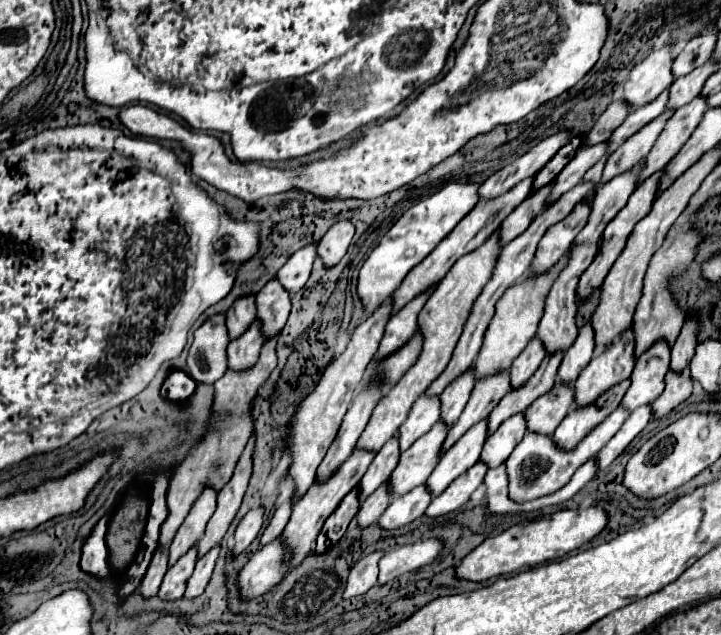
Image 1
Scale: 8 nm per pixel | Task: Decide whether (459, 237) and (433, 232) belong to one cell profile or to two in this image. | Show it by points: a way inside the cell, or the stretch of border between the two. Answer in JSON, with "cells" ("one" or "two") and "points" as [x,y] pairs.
{"cells":"two","points":[[430,252],[435,250],[435,247],[447,235],[449,235],[449,233],[457,226],[457,223],[461,222],[461,219],[464,219]]}

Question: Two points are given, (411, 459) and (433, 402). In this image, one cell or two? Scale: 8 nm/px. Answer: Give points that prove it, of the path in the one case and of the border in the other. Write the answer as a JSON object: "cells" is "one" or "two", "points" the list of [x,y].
{"cells":"two","points":[[400,452],[405,452],[409,449],[419,437],[428,433],[435,426],[435,423],[440,421]]}

